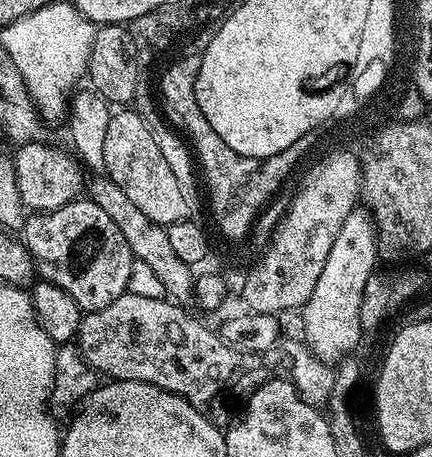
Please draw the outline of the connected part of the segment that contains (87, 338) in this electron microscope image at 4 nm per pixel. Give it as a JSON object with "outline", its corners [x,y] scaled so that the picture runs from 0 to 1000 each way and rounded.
{"outline":[[[306,641],[275,648],[248,676],[190,687],[188,709],[174,744],[176,766],[197,788],[199,799],[227,823],[255,832],[303,829],[345,836],[368,851],[394,856],[428,871],[451,895],[461,897],[498,928],[521,930],[535,908],[521,902],[521,888],[546,873],[565,875],[600,840],[613,836],[618,814],[602,775],[556,768],[509,740],[505,726],[479,709],[463,707],[447,689],[435,689],[426,670],[389,652],[322,650]]]}

